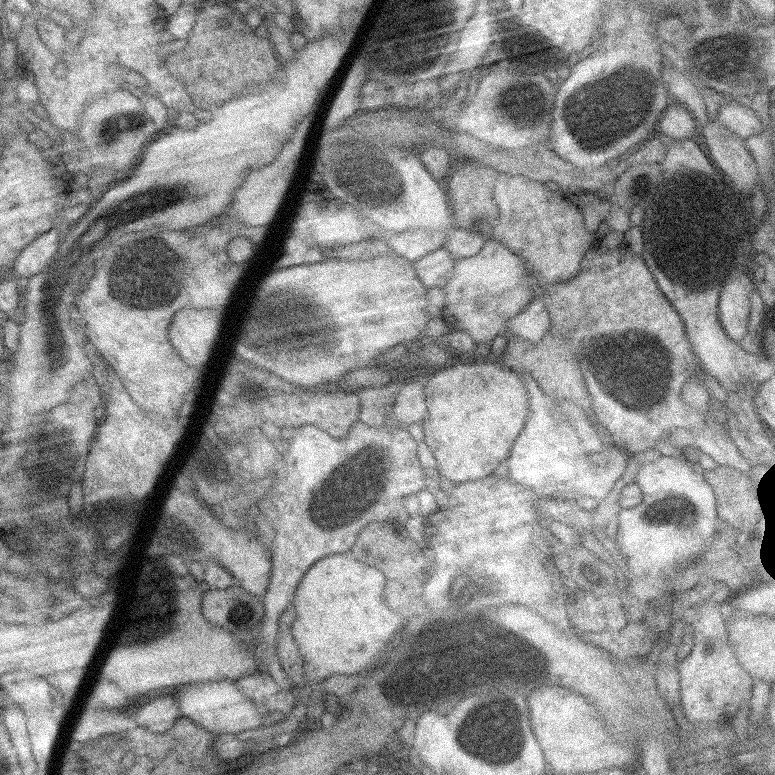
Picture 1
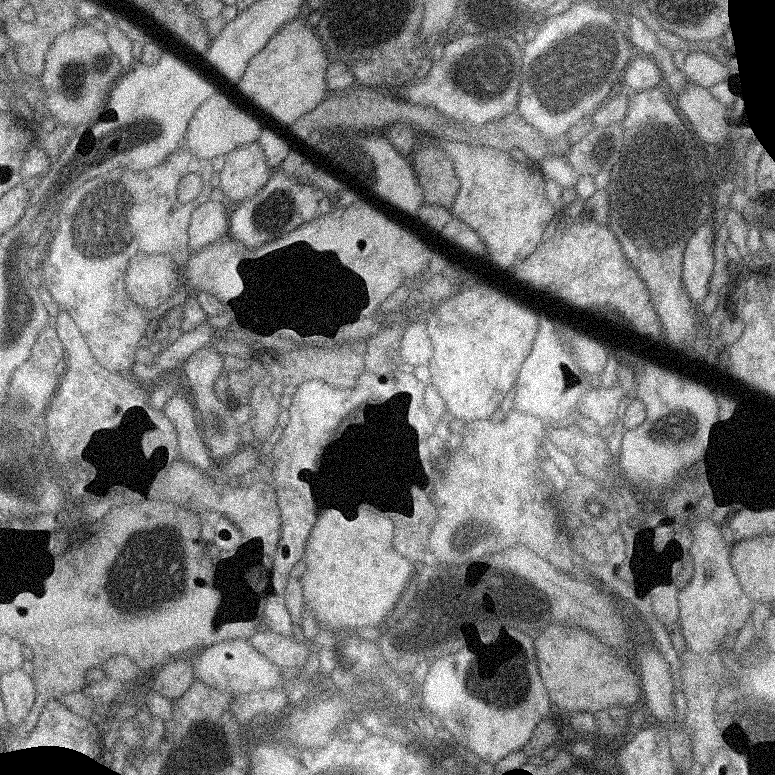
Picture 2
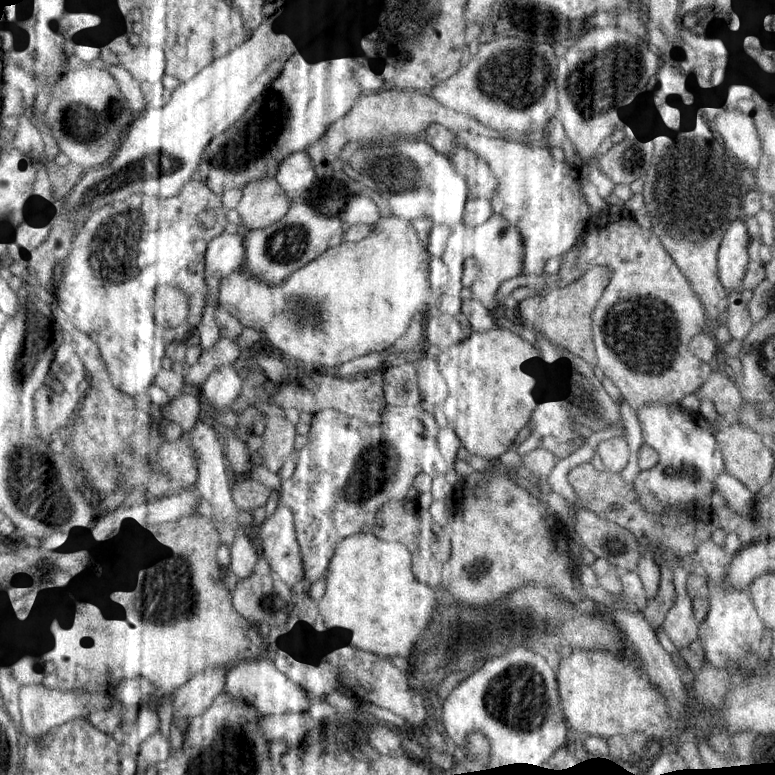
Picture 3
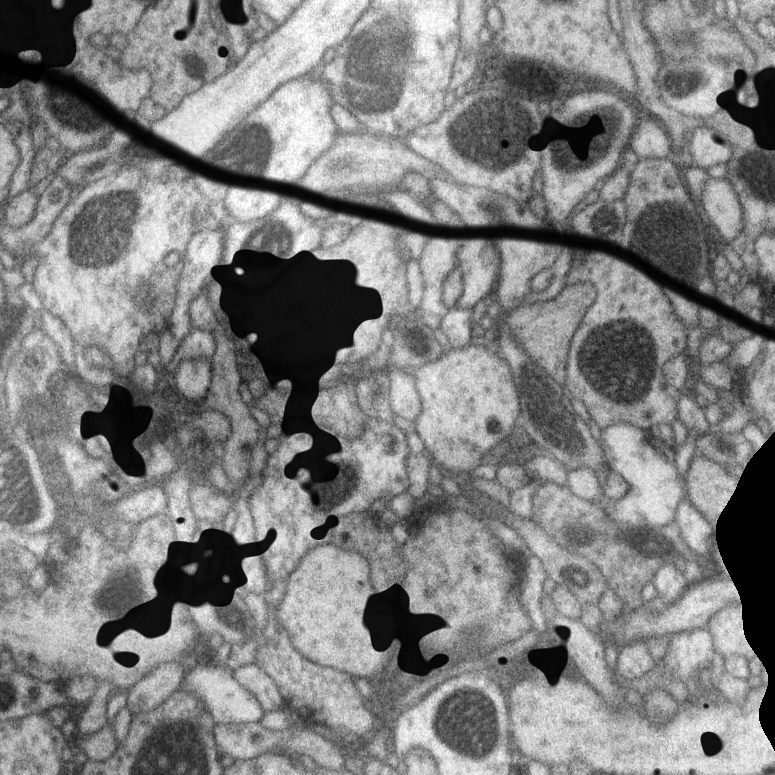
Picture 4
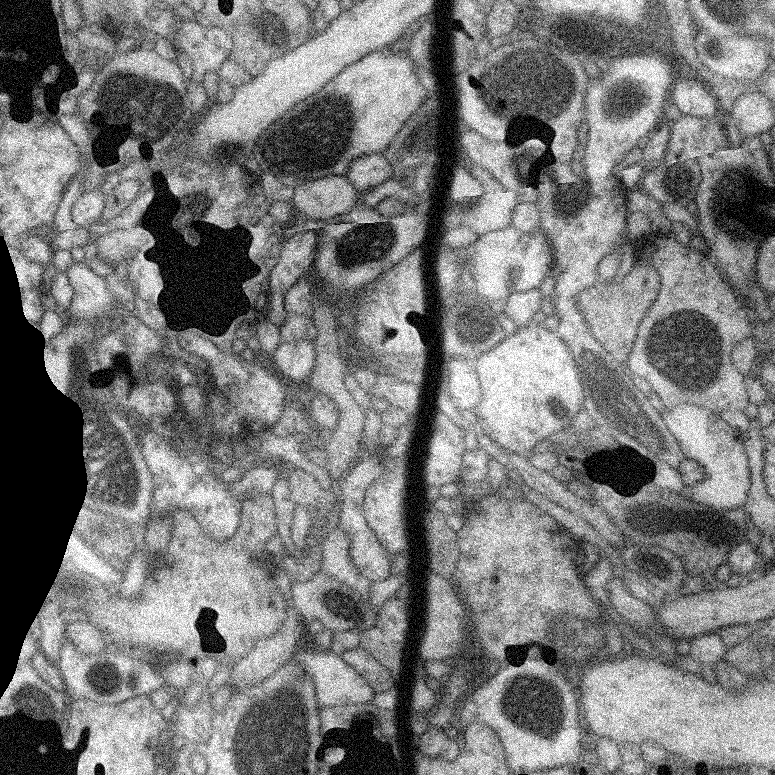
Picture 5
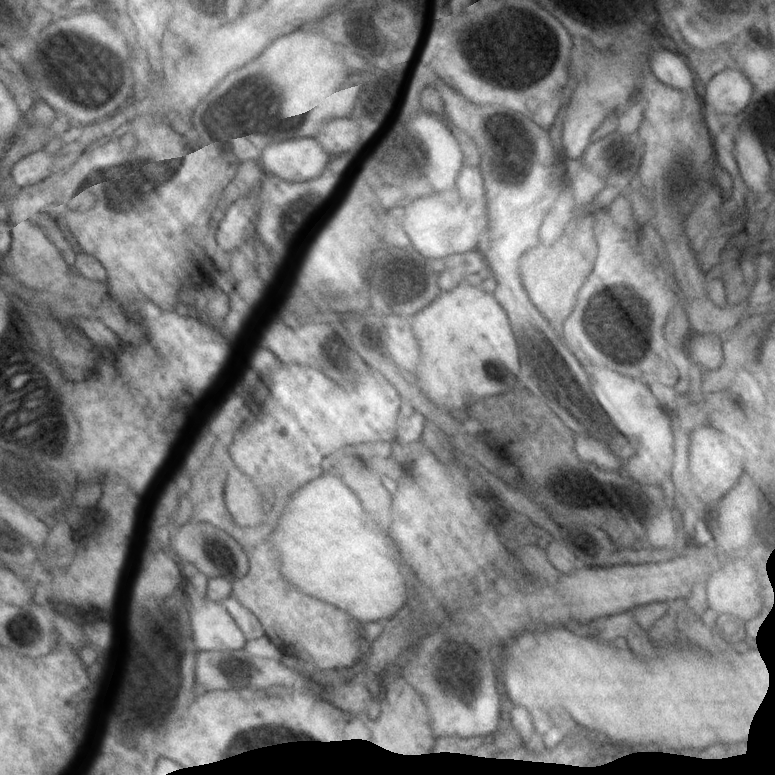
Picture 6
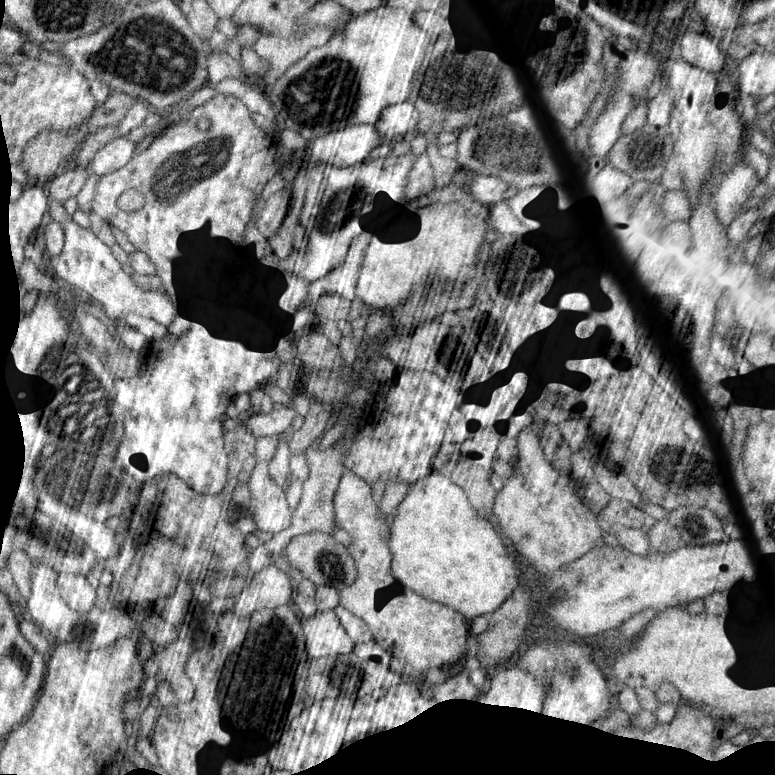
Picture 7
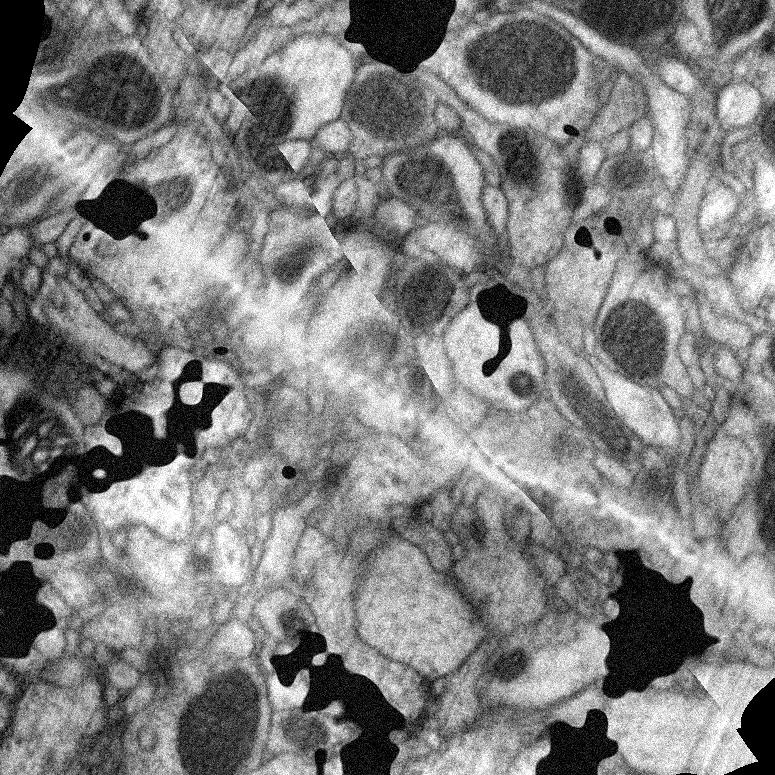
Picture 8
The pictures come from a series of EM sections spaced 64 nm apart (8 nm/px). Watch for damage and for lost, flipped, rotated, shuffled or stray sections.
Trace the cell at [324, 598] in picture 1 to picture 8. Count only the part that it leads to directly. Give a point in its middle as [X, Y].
[414, 615]

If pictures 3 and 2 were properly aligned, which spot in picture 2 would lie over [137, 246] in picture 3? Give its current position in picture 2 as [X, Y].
[118, 218]

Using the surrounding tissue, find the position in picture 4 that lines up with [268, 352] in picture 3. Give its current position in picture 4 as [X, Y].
[243, 354]

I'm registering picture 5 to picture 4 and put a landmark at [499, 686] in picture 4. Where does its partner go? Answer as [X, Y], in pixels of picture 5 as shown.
[567, 667]

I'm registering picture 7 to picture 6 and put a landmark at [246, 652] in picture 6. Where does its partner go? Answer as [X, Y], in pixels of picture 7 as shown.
[354, 657]

